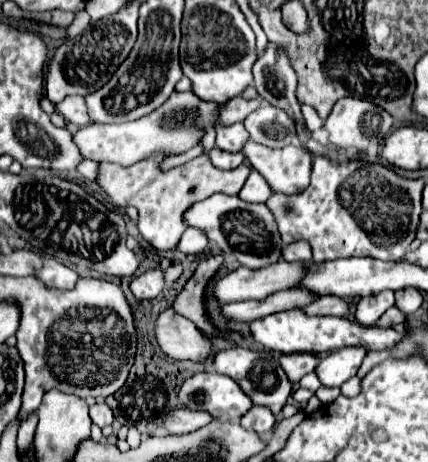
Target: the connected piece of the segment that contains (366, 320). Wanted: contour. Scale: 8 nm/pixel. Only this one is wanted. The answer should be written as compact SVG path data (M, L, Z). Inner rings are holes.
M380 291L376 295L360 297L356 305L356 321L360 325L376 325L376 321L396 303L392 291Z

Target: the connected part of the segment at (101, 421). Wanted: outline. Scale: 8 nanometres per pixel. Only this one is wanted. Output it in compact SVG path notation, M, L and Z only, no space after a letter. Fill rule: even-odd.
M96 403L90 407L90 419L94 425L98 425L100 429L106 427L106 425L112 425L114 417L112 417L112 411L106 403Z

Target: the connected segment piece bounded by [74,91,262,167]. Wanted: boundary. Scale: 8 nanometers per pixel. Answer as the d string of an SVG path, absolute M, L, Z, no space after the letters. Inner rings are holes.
M174 91L162 107L158 107L156 111L152 111L150 115L146 115L142 119L120 123L120 125L90 123L90 125L78 129L74 133L74 143L80 147L80 153L84 155L84 159L92 159L92 161L98 161L98 163L108 161L108 163L118 163L118 165L130 167L130 165L150 157L156 151L184 153L190 147L200 143L200 139L204 137L206 123L214 121L214 123L232 125L236 121L244 121L248 117L248 113L252 113L260 105L262 105L262 99L246 101L242 97L234 97L226 105L222 105L220 113L214 117L214 111L218 107L216 103L202 101L192 91L186 91L186 93Z

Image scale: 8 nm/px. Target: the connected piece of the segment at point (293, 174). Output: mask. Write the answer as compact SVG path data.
M248 139L248 143L242 147L242 153L274 191L294 195L304 191L310 183L312 155L302 145L270 149Z

